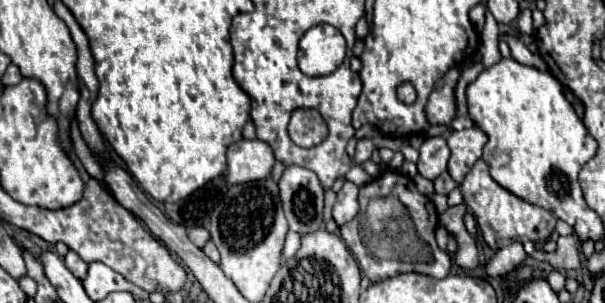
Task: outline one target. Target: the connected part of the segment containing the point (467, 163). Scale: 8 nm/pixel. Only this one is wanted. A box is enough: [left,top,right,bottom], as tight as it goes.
[447,128,487,184]

